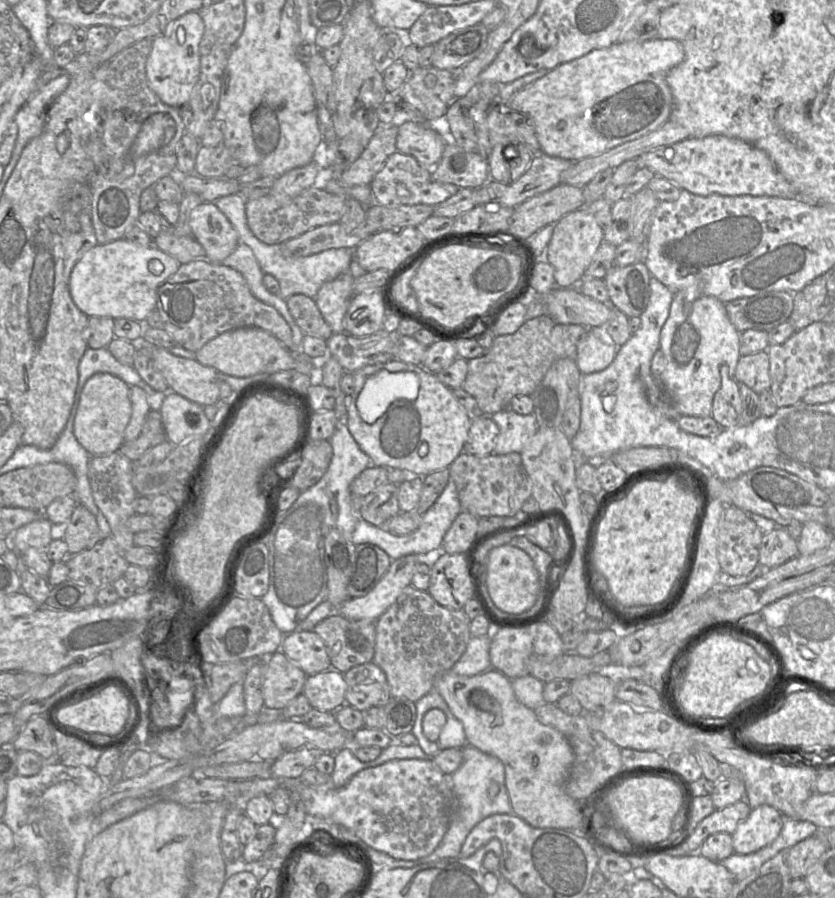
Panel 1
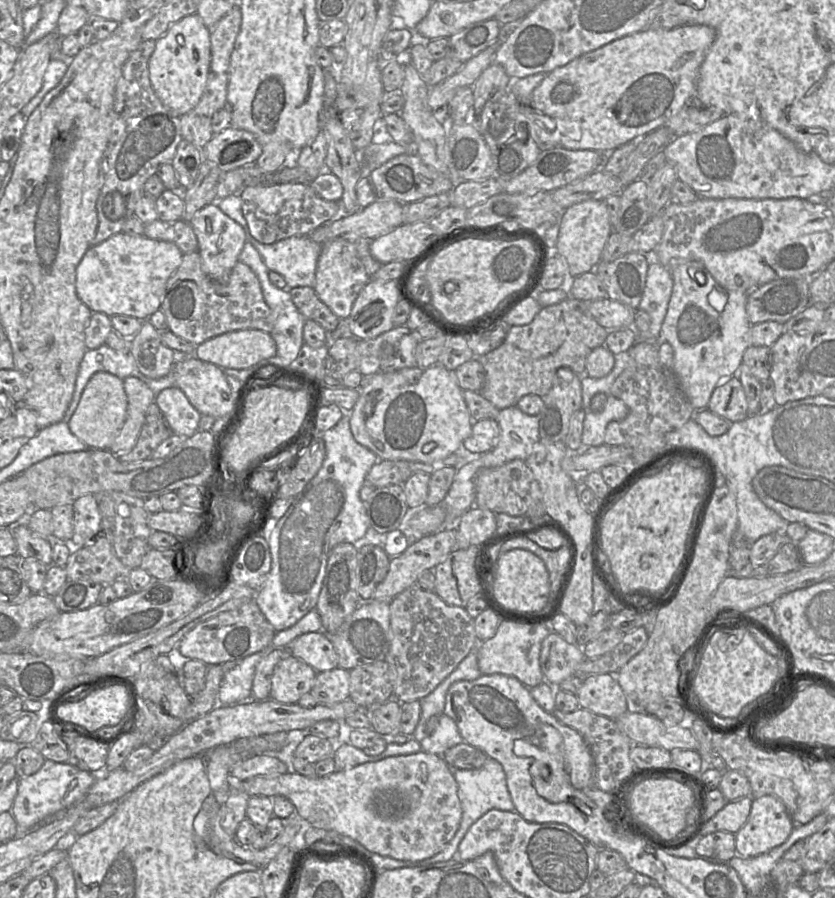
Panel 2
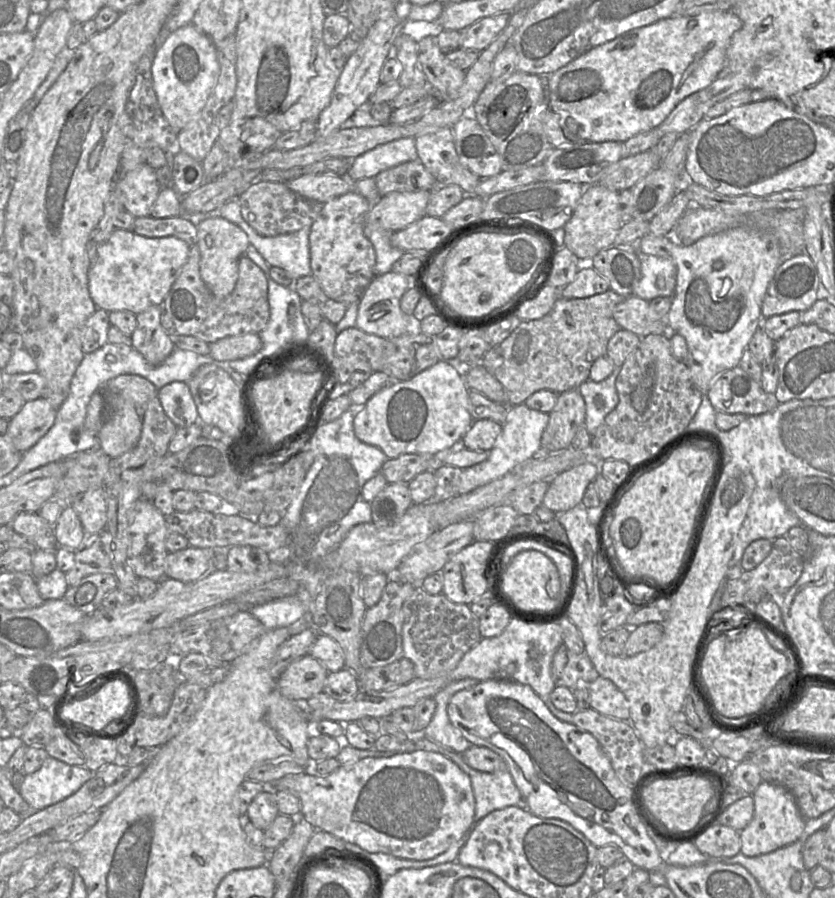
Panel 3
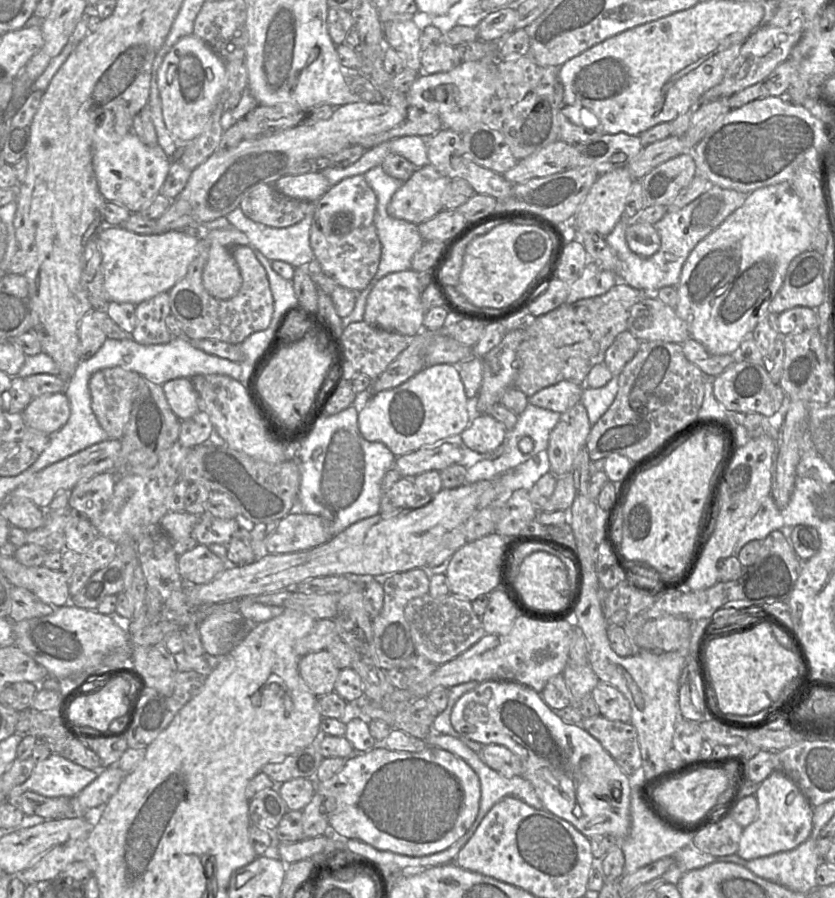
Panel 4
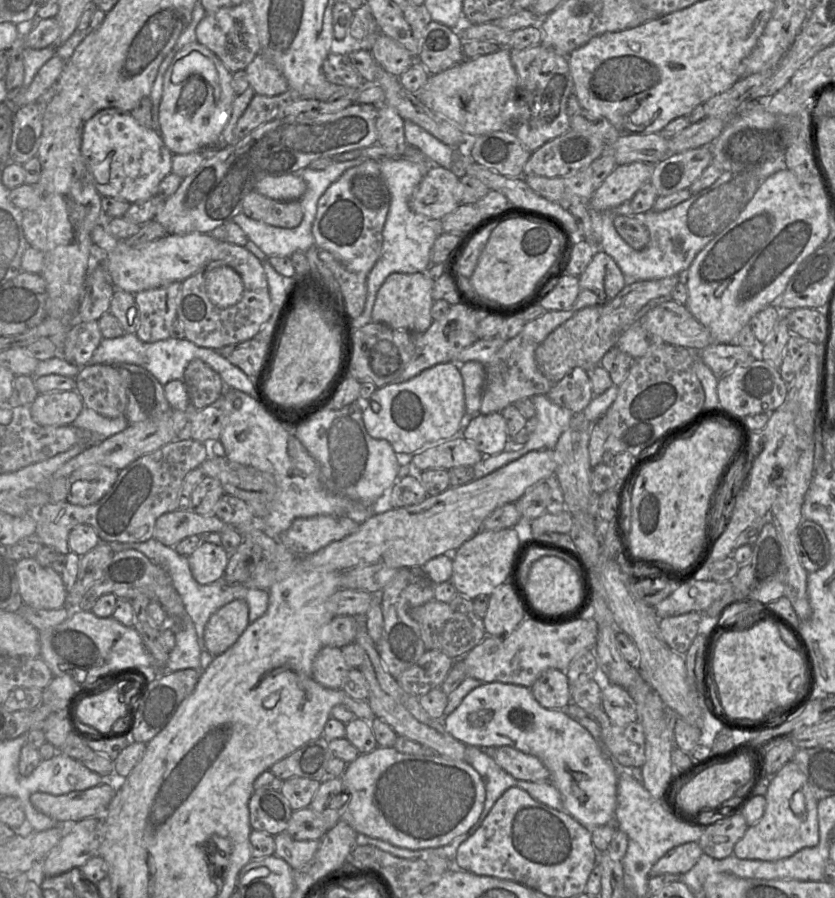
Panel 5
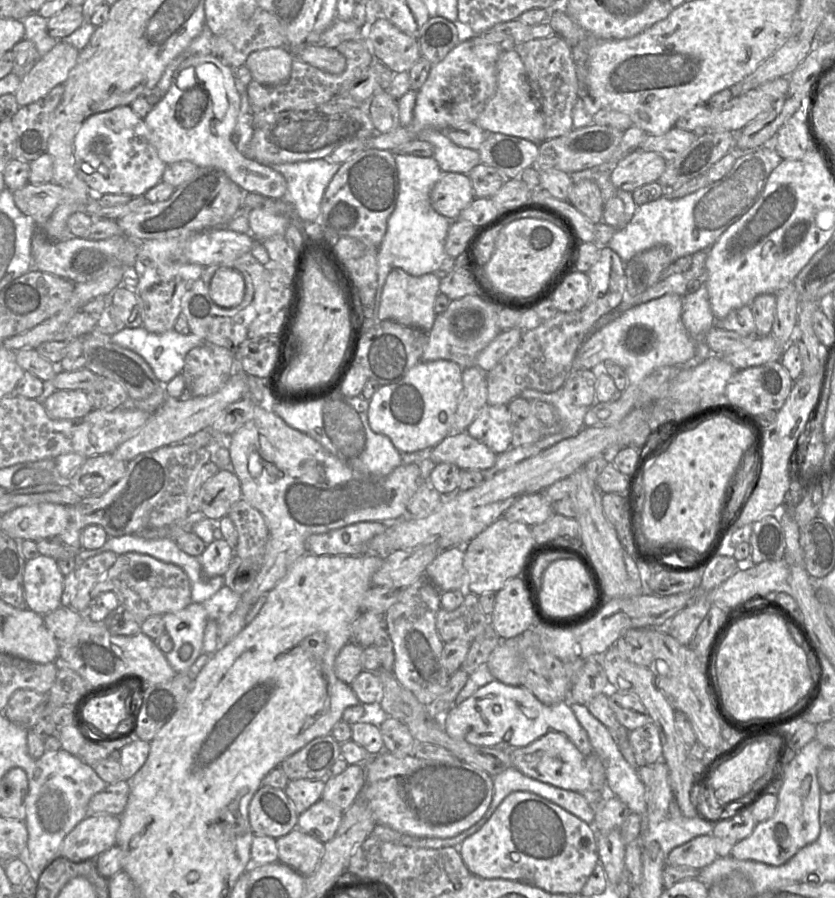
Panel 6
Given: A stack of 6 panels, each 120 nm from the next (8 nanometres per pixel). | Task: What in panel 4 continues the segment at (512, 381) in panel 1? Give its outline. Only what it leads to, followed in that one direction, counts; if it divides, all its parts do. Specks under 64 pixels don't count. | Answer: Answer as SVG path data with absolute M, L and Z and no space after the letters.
M619 280L603 295L584 298L574 303L564 303L544 315L529 318L526 322L525 339L517 349L516 375L513 386L530 397L537 391L563 380L585 385L588 373L593 366L604 362L606 350L617 335L628 330L627 322L631 307L647 296L655 295Z

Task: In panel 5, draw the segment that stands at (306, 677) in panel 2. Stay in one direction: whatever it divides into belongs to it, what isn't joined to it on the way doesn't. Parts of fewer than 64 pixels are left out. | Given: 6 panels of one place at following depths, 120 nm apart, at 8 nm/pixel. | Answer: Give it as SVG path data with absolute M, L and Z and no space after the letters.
M323 647L312 663L313 678L329 689L341 689L350 669L338 647Z

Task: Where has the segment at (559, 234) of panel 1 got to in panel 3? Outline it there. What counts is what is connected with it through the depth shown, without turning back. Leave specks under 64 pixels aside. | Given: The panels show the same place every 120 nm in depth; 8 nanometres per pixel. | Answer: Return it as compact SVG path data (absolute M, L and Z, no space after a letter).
M599 183L585 186L571 218L564 225L564 246L581 260L591 260L599 251L614 245L622 226L619 211L619 192Z

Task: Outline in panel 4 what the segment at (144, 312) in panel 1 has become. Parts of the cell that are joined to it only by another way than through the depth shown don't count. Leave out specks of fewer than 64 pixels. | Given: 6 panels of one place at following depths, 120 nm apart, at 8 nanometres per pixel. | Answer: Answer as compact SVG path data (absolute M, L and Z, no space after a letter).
M105 225L97 235L102 256L104 287L108 299L138 305L154 296L169 292L187 274L198 251L195 233L173 230L163 234L140 235L121 226Z

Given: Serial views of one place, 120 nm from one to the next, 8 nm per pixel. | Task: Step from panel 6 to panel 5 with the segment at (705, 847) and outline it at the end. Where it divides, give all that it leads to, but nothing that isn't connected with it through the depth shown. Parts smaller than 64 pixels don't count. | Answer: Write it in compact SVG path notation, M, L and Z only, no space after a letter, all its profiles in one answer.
M689 842L671 849L650 870L651 876L688 872L699 860L703 851L698 842Z

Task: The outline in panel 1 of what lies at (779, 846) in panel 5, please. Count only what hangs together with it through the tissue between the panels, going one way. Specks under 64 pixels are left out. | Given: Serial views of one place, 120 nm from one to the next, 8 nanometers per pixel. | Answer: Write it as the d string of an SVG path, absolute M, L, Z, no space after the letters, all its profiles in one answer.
M760 805L752 808L748 817L739 823L731 835L734 853L750 854L771 844L780 834L784 820L784 816L772 806Z

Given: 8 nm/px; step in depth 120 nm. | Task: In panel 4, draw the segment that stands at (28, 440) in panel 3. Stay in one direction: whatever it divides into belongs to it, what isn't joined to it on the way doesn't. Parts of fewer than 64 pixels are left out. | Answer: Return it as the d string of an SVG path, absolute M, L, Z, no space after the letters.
M64 392L33 398L22 411L25 423L47 435L60 430L70 417L70 403Z

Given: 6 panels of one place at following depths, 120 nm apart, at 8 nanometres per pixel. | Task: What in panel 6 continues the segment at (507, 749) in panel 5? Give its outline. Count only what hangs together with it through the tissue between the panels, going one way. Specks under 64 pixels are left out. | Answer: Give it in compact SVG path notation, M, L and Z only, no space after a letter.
M550 731L531 744L509 750L512 766L528 777L575 792L606 791L606 772L599 757L582 754L564 734Z

